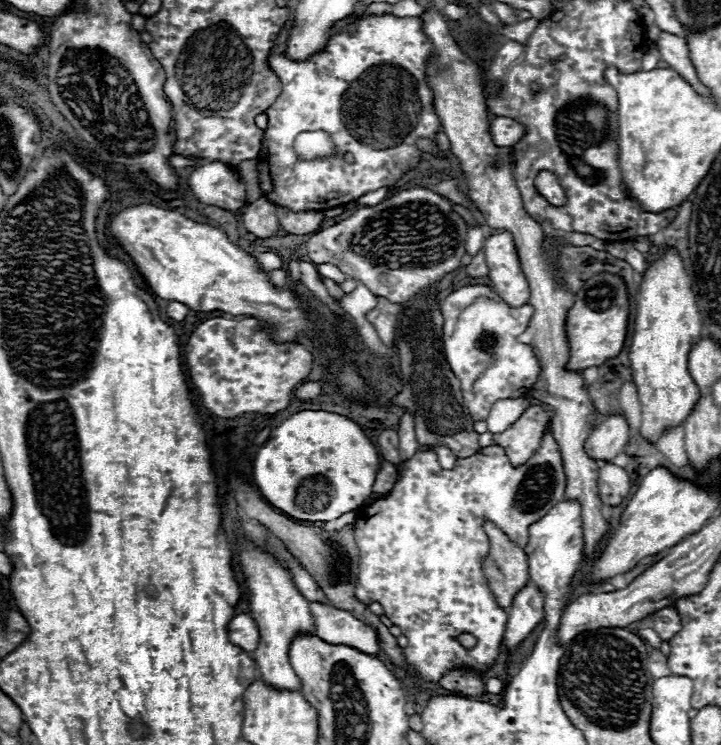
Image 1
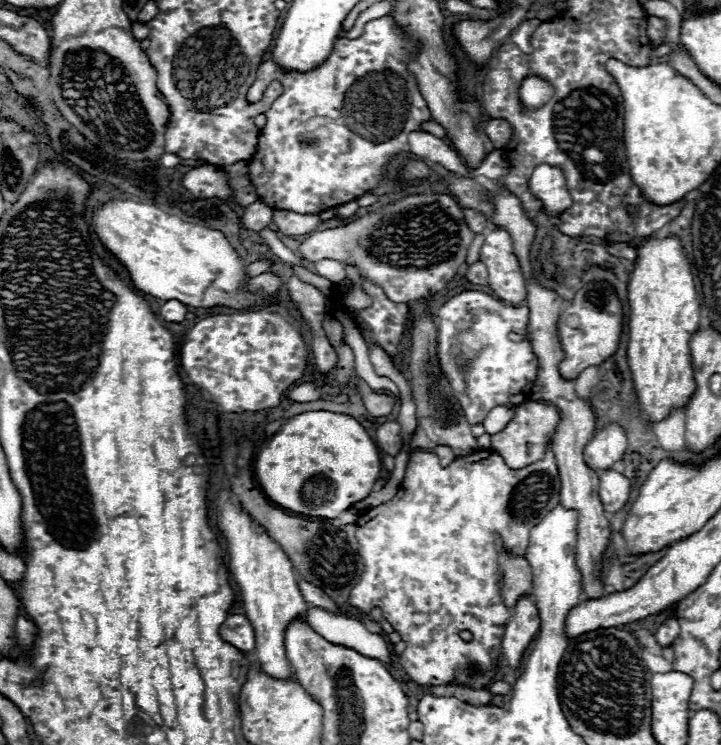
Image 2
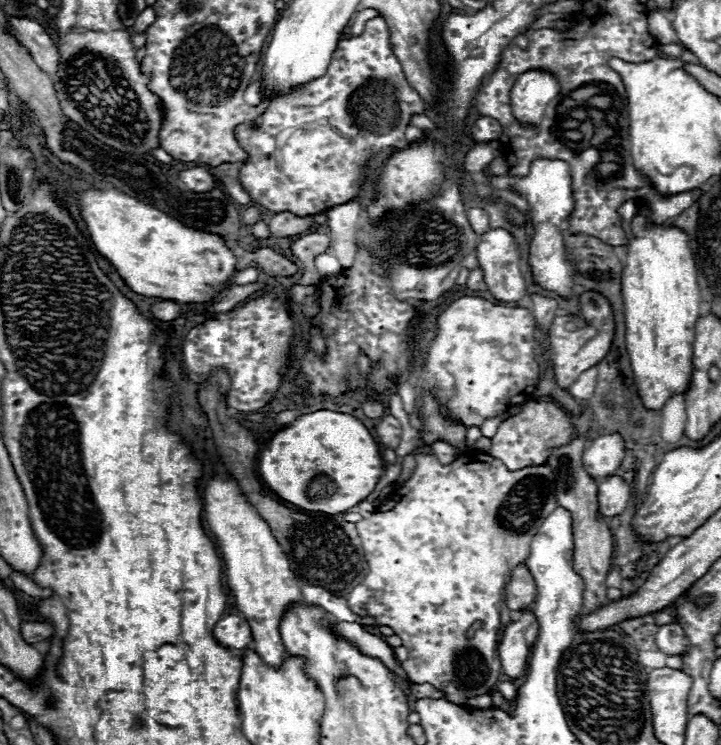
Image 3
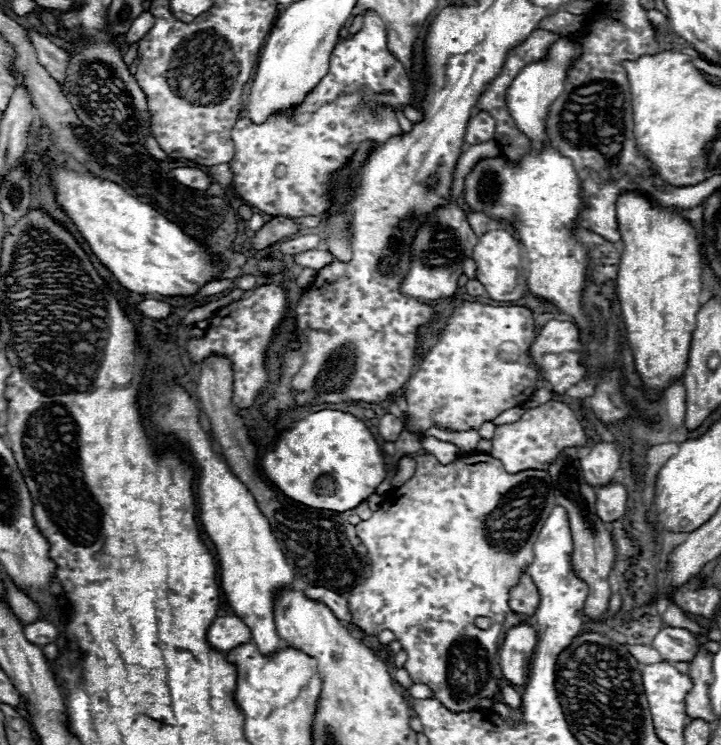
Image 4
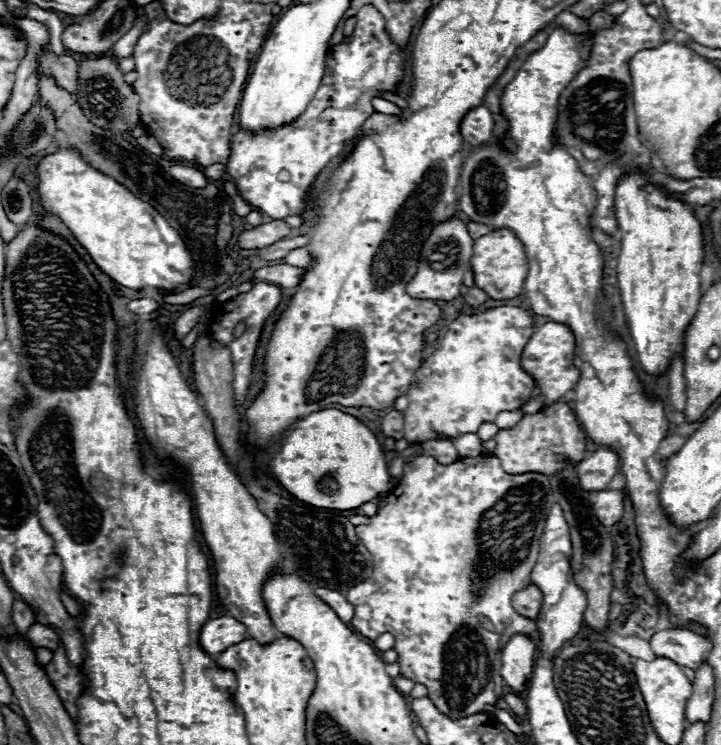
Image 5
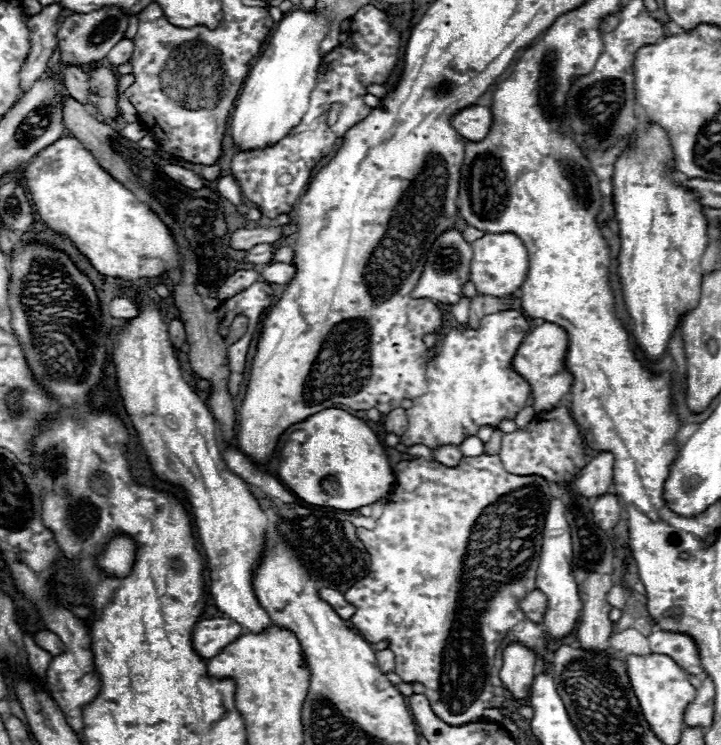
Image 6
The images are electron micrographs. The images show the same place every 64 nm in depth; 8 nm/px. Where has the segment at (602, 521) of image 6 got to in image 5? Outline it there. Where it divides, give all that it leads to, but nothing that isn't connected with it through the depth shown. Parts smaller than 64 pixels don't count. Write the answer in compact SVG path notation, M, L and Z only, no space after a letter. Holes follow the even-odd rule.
M622 490L594 492L594 514L602 522L602 526L616 524L624 514L624 492Z

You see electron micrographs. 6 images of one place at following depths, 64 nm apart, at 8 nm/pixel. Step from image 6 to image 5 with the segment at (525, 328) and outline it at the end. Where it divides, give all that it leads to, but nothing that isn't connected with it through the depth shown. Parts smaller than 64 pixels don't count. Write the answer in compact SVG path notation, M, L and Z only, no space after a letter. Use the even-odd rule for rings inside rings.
M498 306L474 314L460 314L448 326L440 348L424 360L416 374L416 384L406 394L408 408L404 410L404 438L408 442L426 442L430 438L436 438L436 434L458 436L476 432L480 424L494 422L500 412L522 408L536 388L534 378L520 366L522 350L534 330L534 316L528 310L516 306Z

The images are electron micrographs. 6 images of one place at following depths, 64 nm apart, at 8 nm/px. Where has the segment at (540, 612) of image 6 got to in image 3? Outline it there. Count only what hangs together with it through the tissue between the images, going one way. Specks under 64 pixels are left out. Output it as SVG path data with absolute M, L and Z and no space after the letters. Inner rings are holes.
M518 564L512 570L512 578L506 584L506 604L510 610L530 608L536 598L536 586L526 564Z

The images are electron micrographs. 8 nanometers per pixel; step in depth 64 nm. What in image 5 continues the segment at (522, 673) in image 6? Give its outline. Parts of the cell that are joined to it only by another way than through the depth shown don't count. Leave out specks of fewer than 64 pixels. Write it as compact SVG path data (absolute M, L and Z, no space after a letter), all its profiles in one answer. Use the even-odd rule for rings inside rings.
M514 634L500 654L502 654L500 676L512 690L524 692L530 684L530 674L534 670L536 654L534 640L526 634Z

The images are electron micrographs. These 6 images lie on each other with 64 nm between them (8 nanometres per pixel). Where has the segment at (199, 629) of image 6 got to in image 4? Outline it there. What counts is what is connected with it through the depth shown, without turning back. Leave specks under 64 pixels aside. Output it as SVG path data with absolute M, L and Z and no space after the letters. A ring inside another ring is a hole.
M224 616L224 618L216 618L212 622L212 626L208 628L208 642L212 648L216 650L232 650L240 644L250 642L252 634L250 628L238 618L238 616Z

